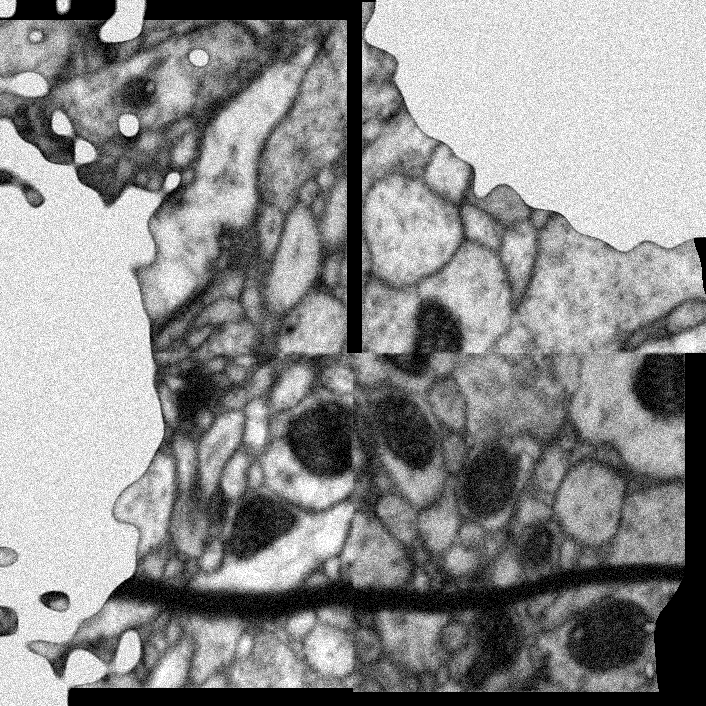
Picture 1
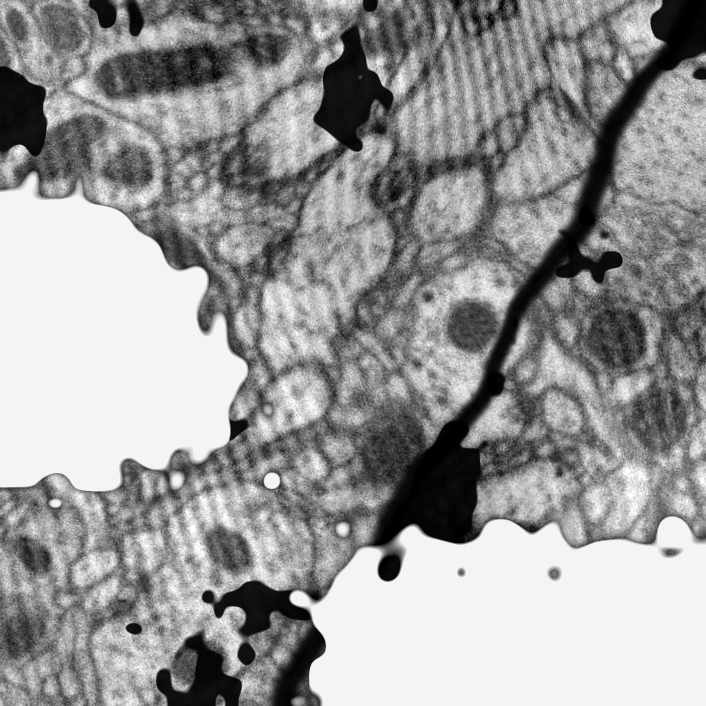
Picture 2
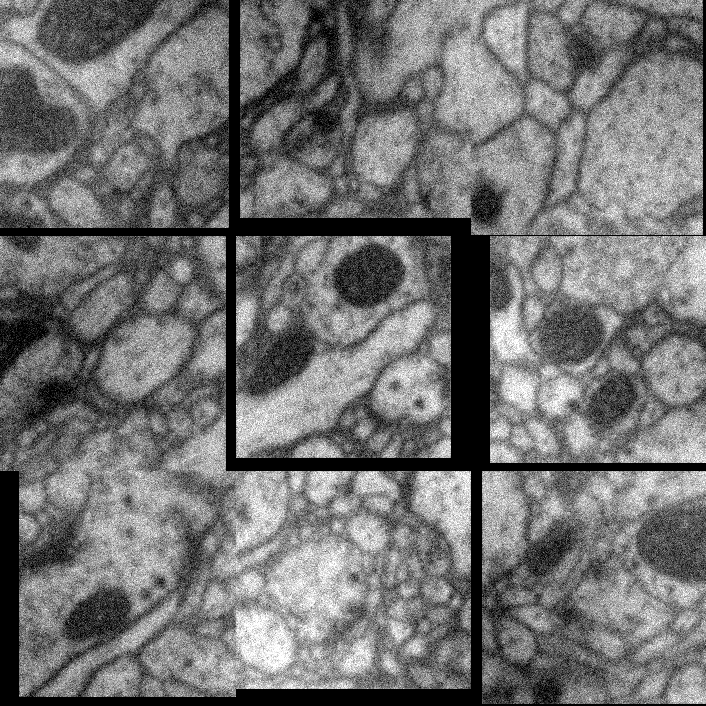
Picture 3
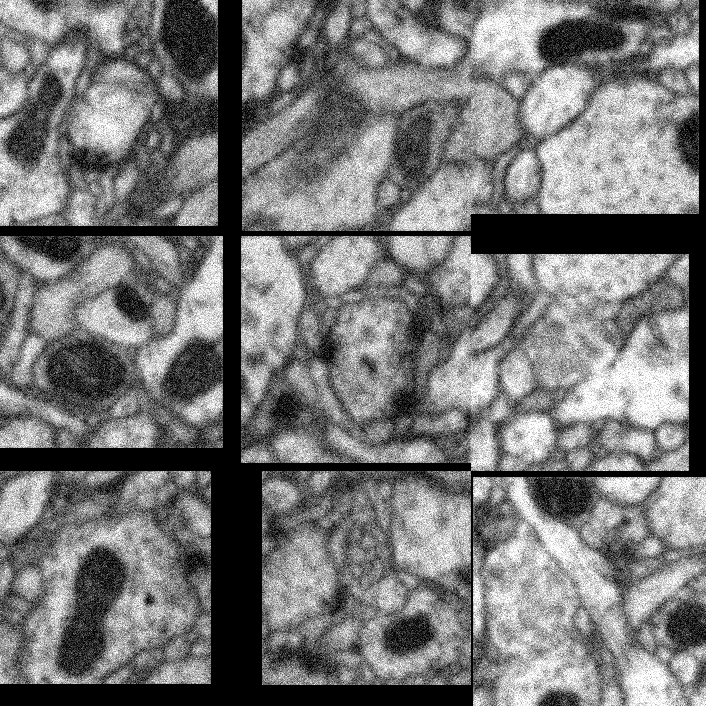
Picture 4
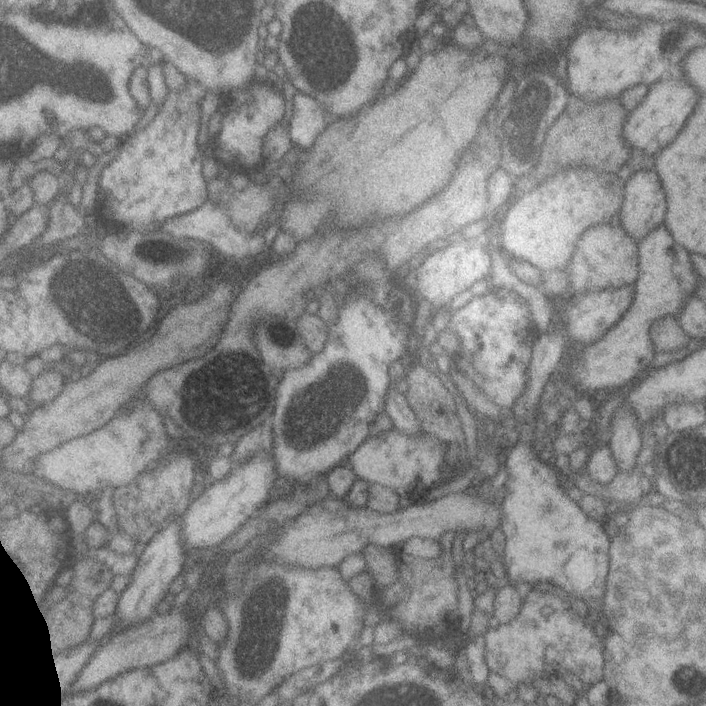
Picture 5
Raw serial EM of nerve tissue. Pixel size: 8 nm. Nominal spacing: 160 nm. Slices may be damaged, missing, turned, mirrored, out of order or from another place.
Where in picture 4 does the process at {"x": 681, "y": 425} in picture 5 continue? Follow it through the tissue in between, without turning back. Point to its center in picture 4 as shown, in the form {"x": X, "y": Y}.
{"x": 532, "y": 436}

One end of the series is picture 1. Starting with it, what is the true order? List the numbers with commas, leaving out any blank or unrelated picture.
1, 3, 2, 4, 5

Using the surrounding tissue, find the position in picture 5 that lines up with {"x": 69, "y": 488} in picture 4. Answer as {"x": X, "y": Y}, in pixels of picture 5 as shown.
{"x": 225, "y": 508}

